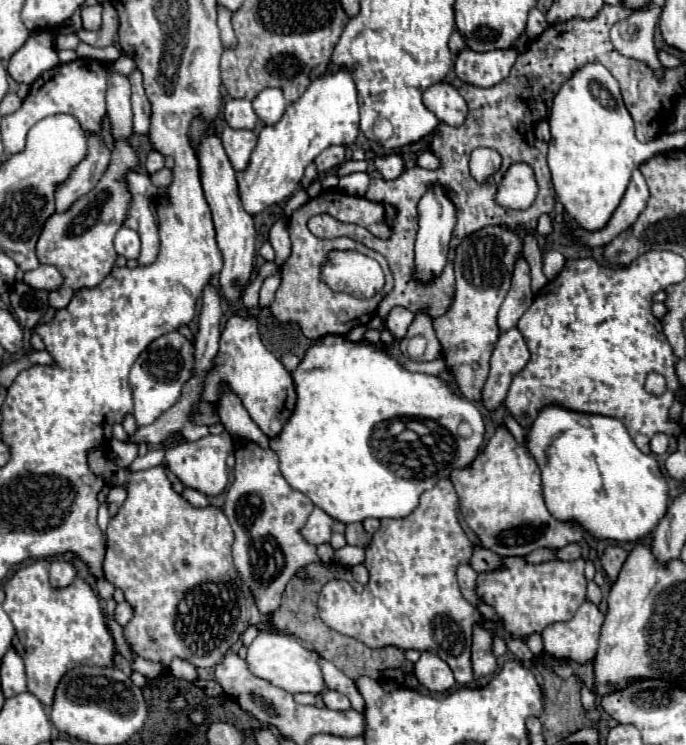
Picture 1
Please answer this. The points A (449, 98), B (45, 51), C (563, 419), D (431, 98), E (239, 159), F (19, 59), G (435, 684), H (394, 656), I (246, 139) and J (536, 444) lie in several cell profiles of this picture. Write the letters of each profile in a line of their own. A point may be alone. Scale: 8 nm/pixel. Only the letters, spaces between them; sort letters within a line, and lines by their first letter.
A D
B F
C J
E I
G
H

